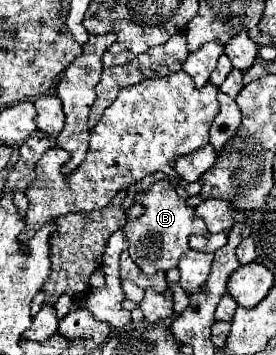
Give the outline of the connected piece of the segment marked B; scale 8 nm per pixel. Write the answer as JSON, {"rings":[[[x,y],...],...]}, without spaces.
{"rings":[[[157,180],[147,190],[139,190],[133,198],[133,204],[135,202],[143,202],[143,214],[135,218],[135,222],[127,222],[127,252],[131,260],[149,276],[157,270],[167,272],[175,268],[179,258],[189,250],[189,236],[207,232],[203,218],[195,216],[195,210],[187,206],[169,180]]]}

